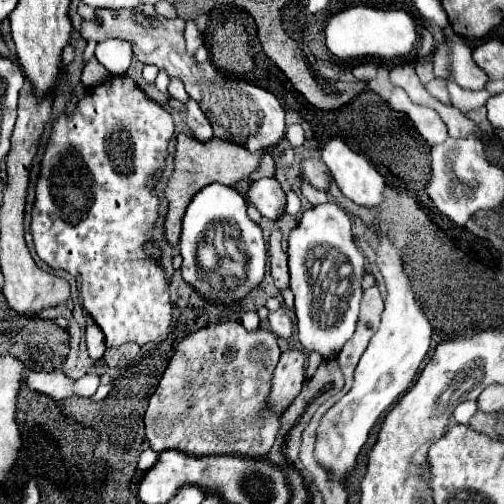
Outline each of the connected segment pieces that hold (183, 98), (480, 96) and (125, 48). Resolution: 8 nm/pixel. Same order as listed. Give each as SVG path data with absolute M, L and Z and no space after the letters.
M171 79L171 83L169 83L169 95L171 97L175 97L177 101L181 101L181 103L187 103L189 101L189 97L187 97L187 93L185 93L185 87L183 87L183 83L181 81L177 81L177 79Z
M451 81L447 83L447 87L451 93L451 103L465 115L469 113L469 110L485 106L487 99L491 97L487 91L467 91L467 89L461 89L457 83L451 83Z
M105 39L95 49L97 61L113 75L125 75L131 65L131 45L121 39Z

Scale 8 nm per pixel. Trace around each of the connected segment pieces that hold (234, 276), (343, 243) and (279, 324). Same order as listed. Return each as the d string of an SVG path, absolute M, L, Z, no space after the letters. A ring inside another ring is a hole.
M211 183L203 187L193 201L189 203L183 217L183 233L181 233L181 257L183 267L181 275L185 283L189 283L195 293L207 299L213 305L227 305L251 295L265 279L265 263L267 263L267 239L263 237L263 229L249 219L247 201L233 187ZM209 241L215 247L217 267L205 269L199 261L199 243Z
M325 203L311 207L303 213L299 225L289 233L289 273L291 273L291 291L295 295L295 315L297 315L297 339L299 343L323 355L323 359L333 359L343 349L345 341L355 333L355 323L359 315L361 299L361 279L365 273L365 259L359 253L355 239L351 235L349 215L335 203Z
M281 307L281 309L277 309L277 311L269 311L267 321L269 321L271 331L273 331L277 337L289 339L289 337L293 335L293 319L291 319L291 315L287 313L287 309Z

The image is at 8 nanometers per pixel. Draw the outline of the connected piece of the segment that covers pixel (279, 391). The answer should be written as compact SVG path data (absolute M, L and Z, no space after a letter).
M299 349L285 351L279 359L279 365L273 373L273 385L267 397L267 409L281 417L291 403L297 399L297 395L303 389L305 381L305 353Z

